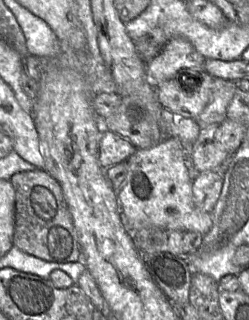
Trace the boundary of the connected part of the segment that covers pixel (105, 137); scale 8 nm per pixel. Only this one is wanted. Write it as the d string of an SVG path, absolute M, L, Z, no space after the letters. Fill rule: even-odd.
M102 127L98 159L104 169L127 161L136 149L137 148L125 137Z

